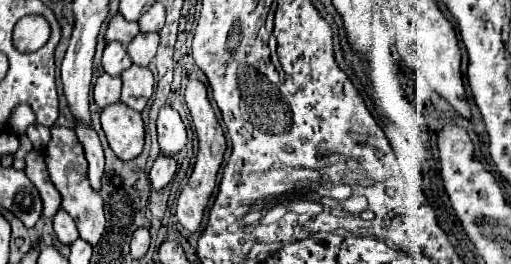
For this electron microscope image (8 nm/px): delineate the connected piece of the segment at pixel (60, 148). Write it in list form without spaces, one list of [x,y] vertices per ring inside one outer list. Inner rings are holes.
[[[51,126],[51,142],[43,152],[51,182],[55,184],[55,188],[59,190],[59,194],[63,196],[63,210],[75,220],[79,236],[91,244],[97,246],[101,234],[105,232],[105,216],[103,216],[103,200],[97,192],[91,192],[89,180],[87,180],[87,160],[85,160],[85,152],[83,146],[75,134],[75,130],[71,128],[59,128],[59,126]]]

